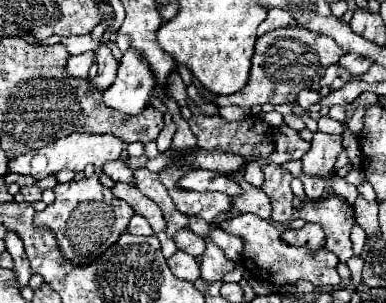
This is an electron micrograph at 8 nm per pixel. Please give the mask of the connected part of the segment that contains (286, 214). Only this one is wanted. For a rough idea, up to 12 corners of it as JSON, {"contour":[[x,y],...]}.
{"contour":[[263,165],[261,189],[273,207],[271,221],[291,221],[293,175]]}

